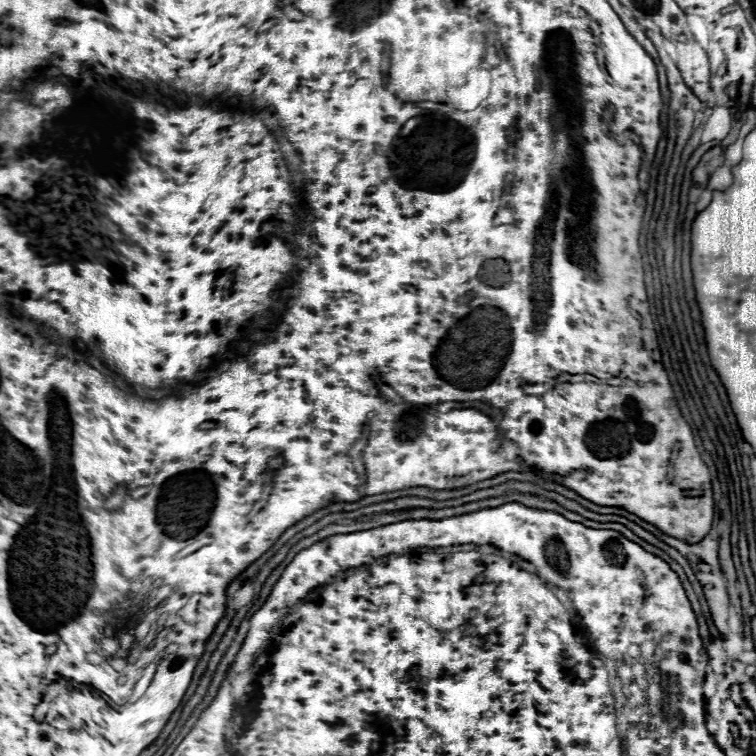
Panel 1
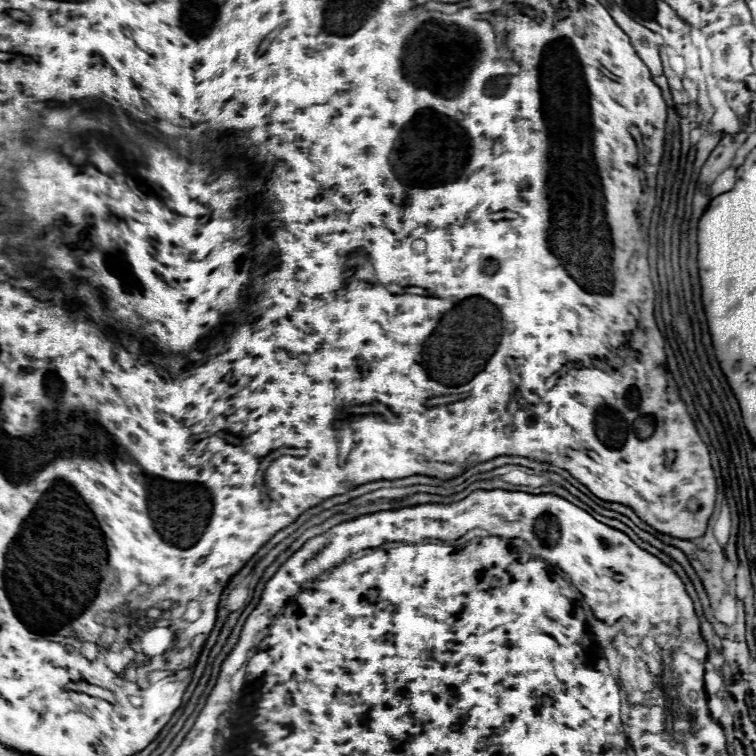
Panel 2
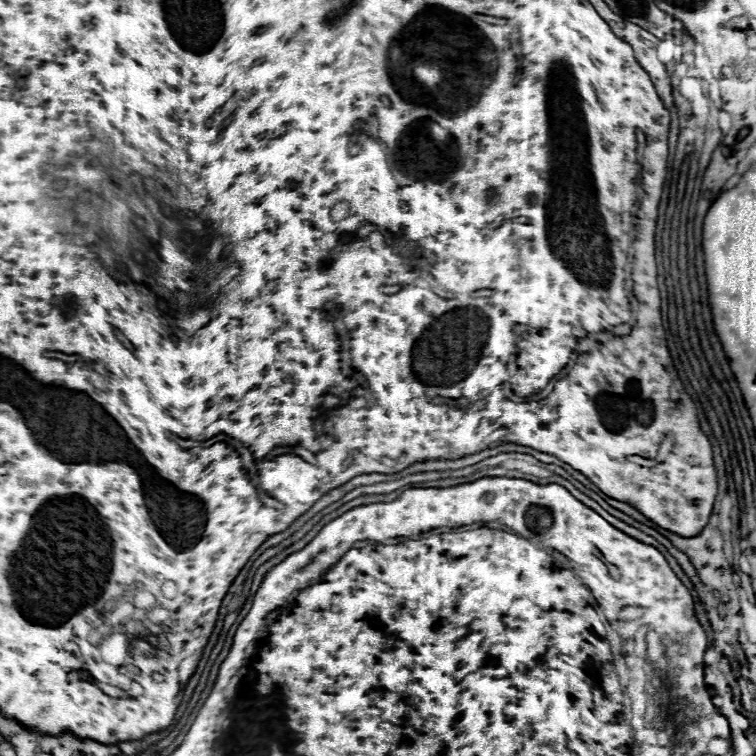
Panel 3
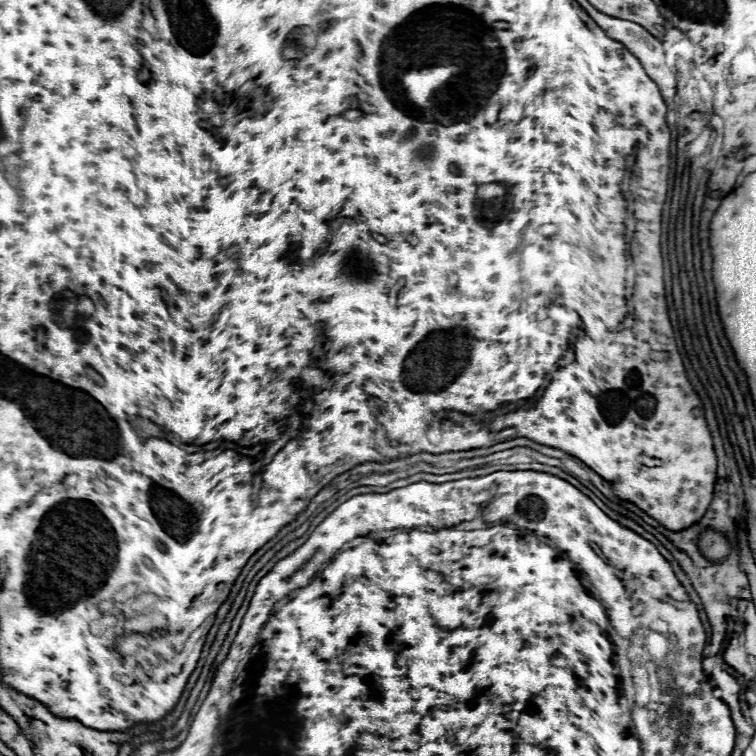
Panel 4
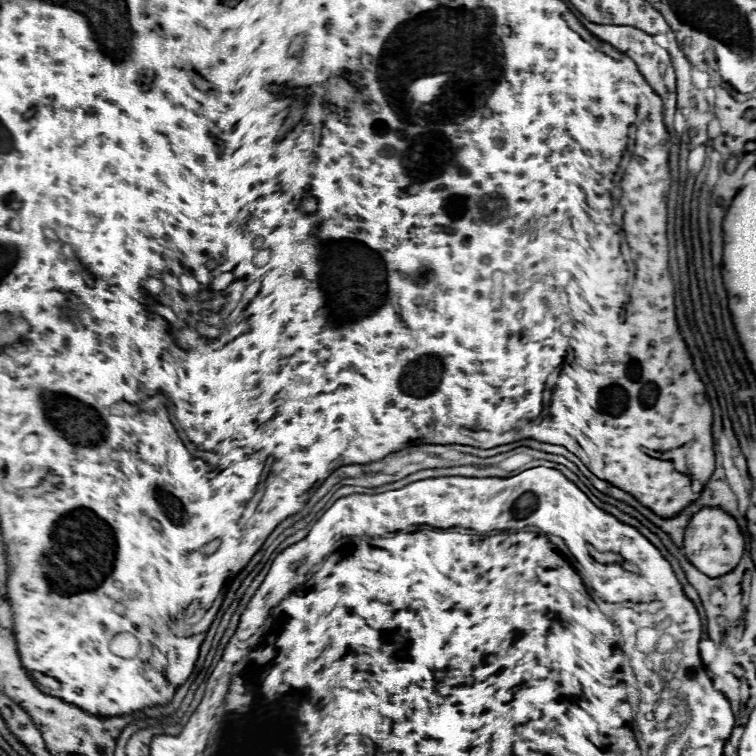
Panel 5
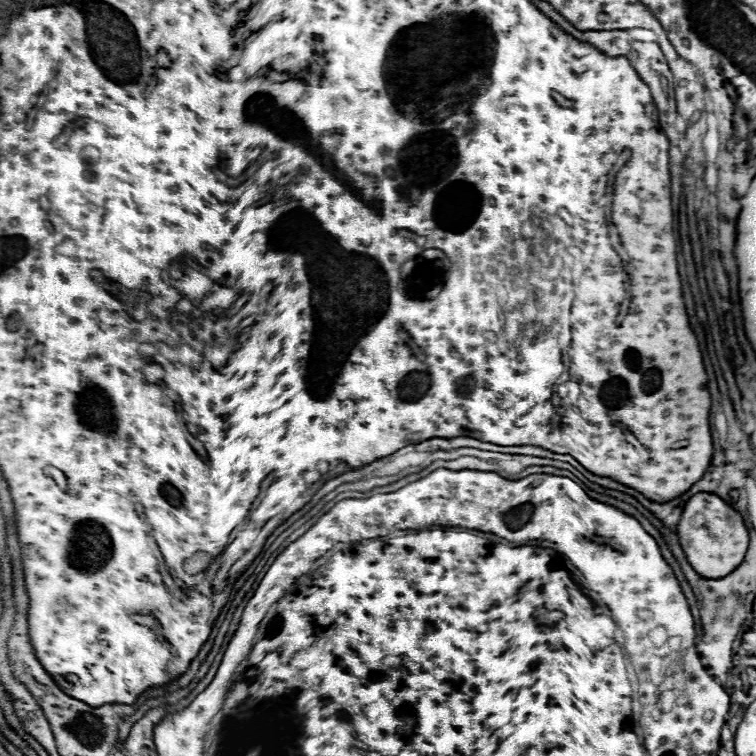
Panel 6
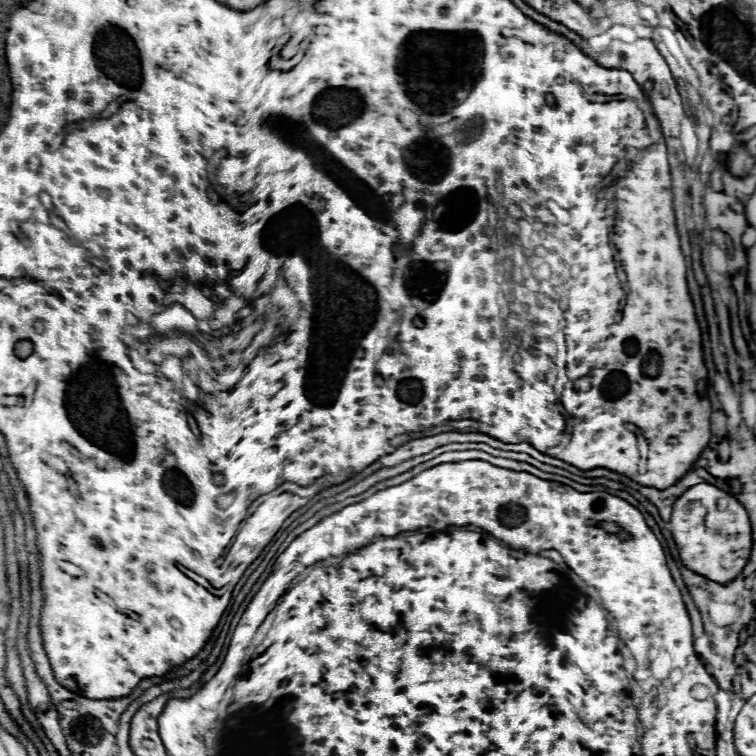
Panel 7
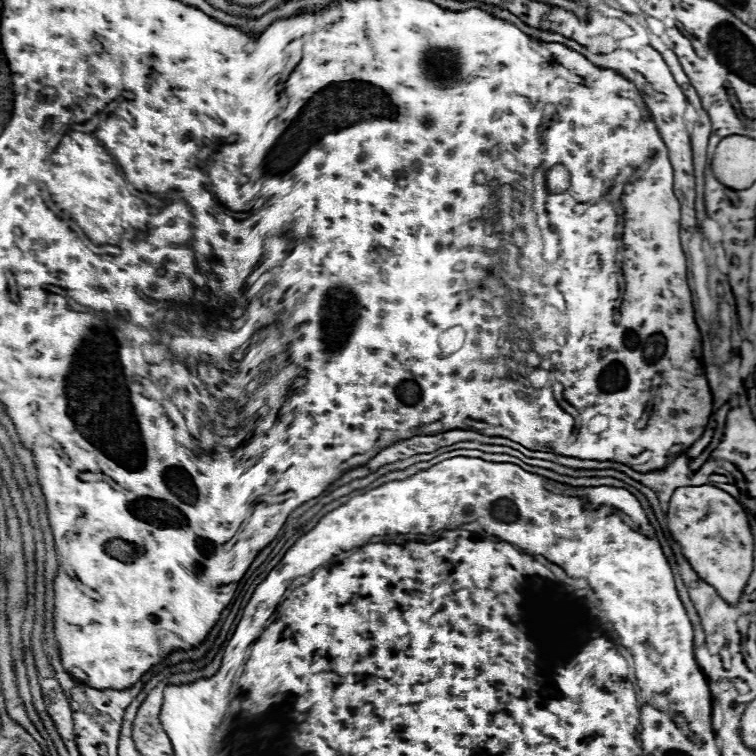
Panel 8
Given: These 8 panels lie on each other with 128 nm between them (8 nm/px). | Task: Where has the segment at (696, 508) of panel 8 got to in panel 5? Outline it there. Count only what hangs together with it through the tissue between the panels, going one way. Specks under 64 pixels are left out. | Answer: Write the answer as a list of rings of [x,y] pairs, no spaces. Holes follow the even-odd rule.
[[[702,508],[688,522],[684,534],[684,554],[706,576],[716,578],[730,572],[742,558],[742,552],[744,552],[744,538],[738,530],[738,524],[732,516],[728,516],[720,508]]]

